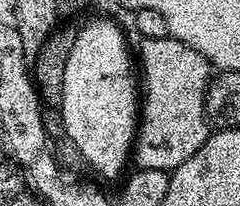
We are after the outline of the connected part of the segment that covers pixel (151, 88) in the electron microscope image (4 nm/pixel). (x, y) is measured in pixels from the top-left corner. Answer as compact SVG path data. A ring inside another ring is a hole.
M174 36L147 38L142 42L139 55L139 68L145 71L143 99L139 104L139 123L135 133L135 164L137 168L150 168L172 173L174 168L183 166L199 146L211 135L211 121L207 115L207 97L211 79L211 65L199 50L191 50Z

